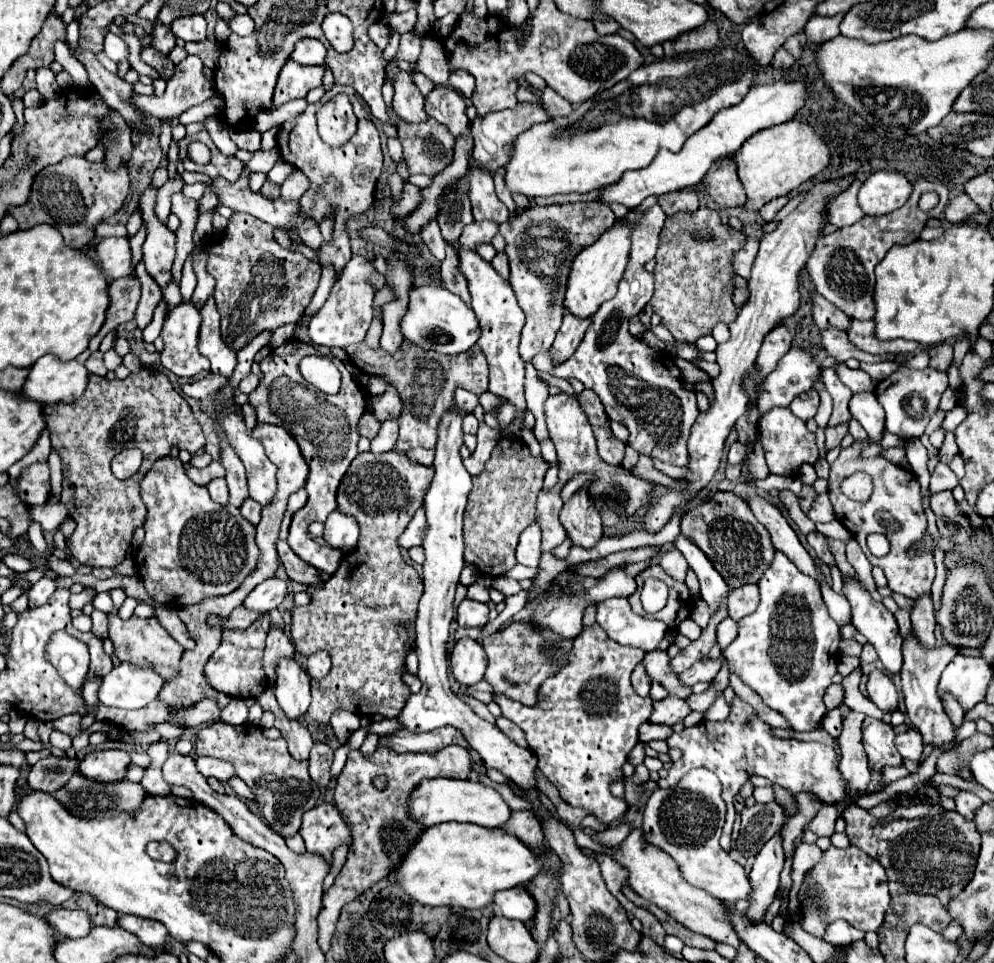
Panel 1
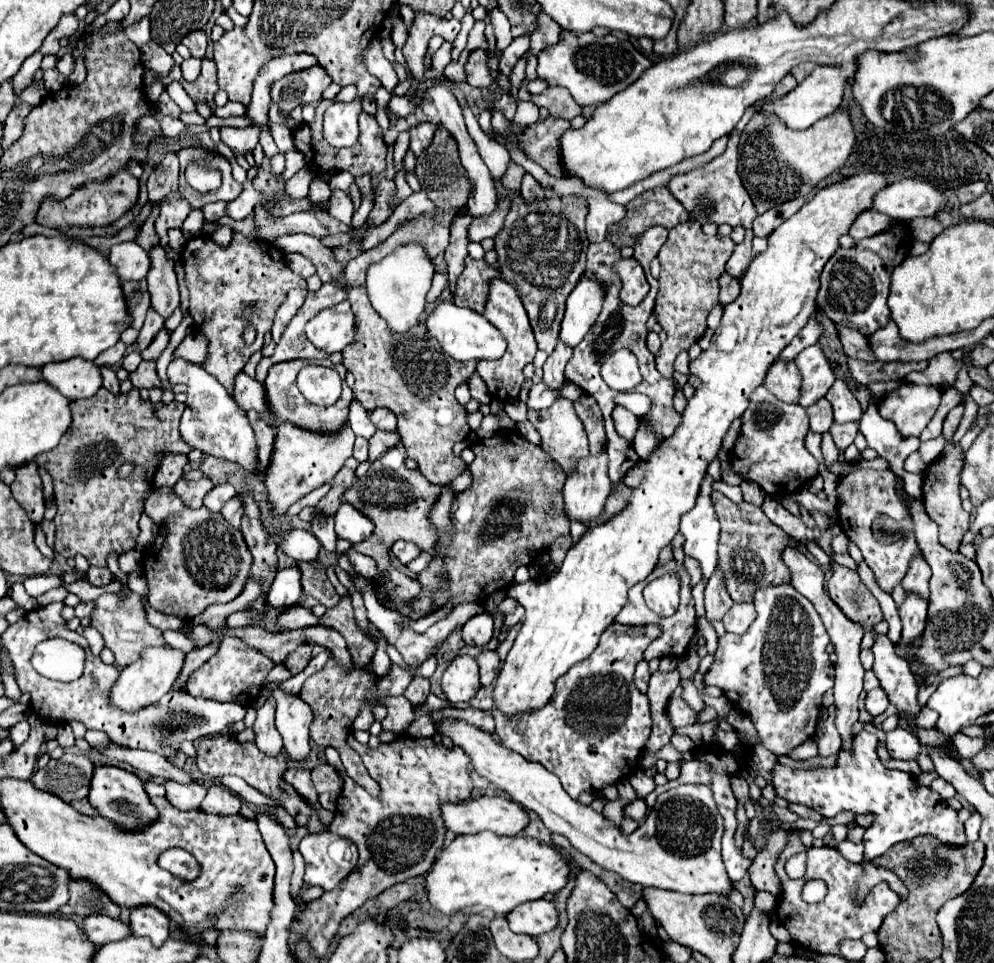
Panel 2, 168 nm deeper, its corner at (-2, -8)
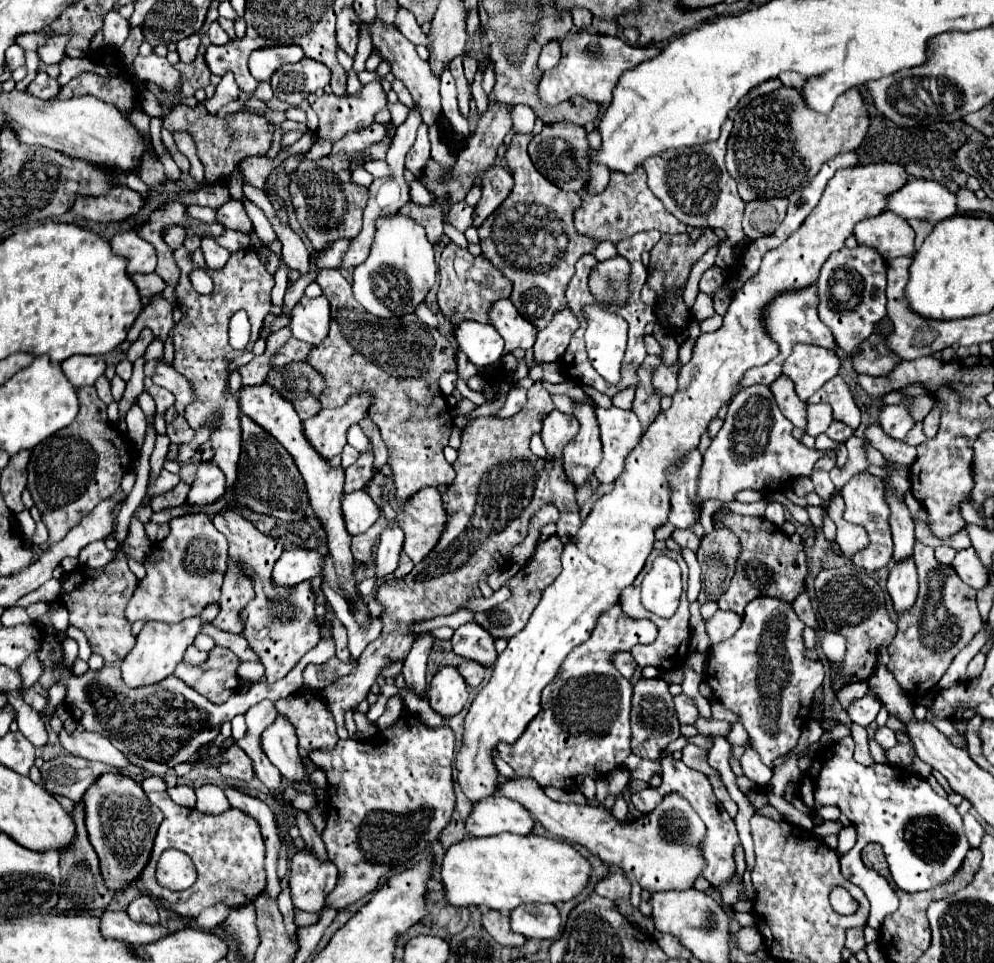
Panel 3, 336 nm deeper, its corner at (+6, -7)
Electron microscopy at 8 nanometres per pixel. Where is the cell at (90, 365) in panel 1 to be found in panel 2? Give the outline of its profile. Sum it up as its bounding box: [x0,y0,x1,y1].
[101,366,119,394]

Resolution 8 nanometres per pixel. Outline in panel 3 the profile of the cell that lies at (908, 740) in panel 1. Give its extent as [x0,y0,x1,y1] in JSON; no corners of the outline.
[875,727,897,749]

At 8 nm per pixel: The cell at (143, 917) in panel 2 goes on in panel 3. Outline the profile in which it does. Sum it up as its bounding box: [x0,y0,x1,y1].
[127,895,159,925]

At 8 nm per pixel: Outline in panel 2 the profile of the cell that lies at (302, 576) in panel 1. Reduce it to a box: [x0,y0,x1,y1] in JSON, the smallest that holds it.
[297,562,339,608]

